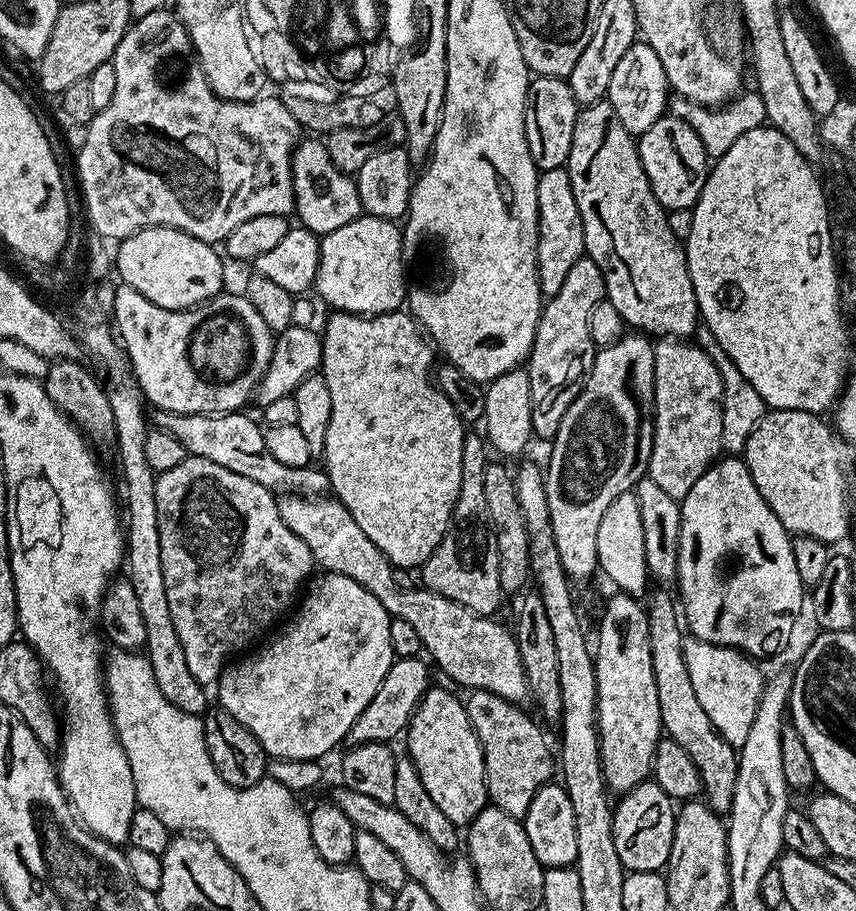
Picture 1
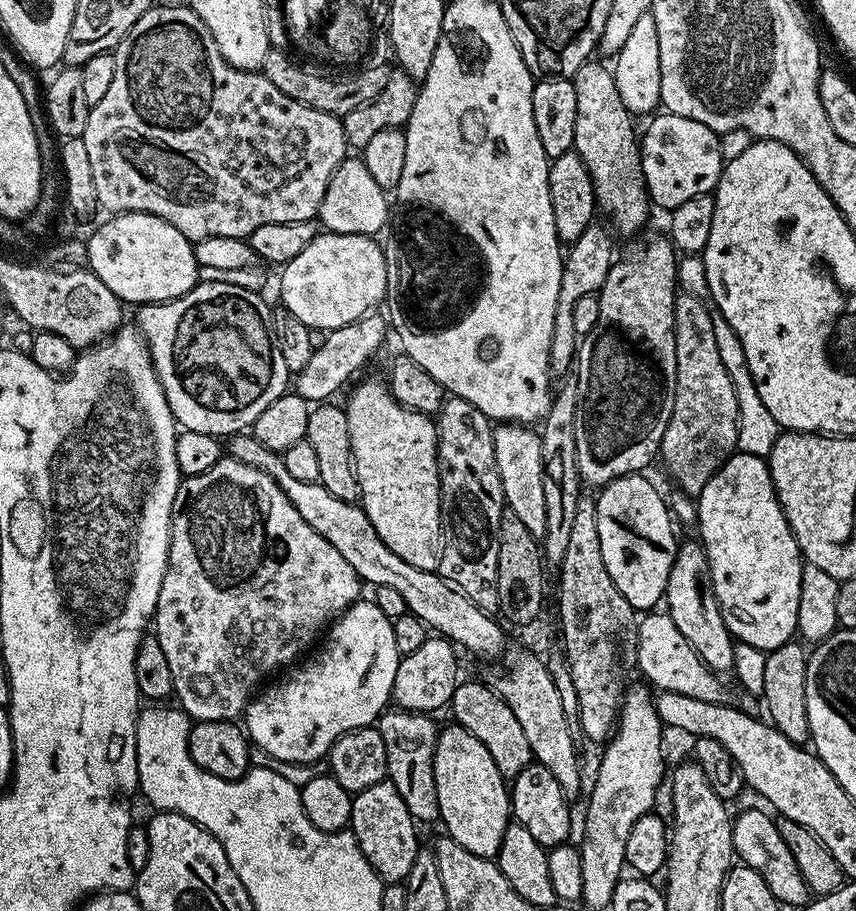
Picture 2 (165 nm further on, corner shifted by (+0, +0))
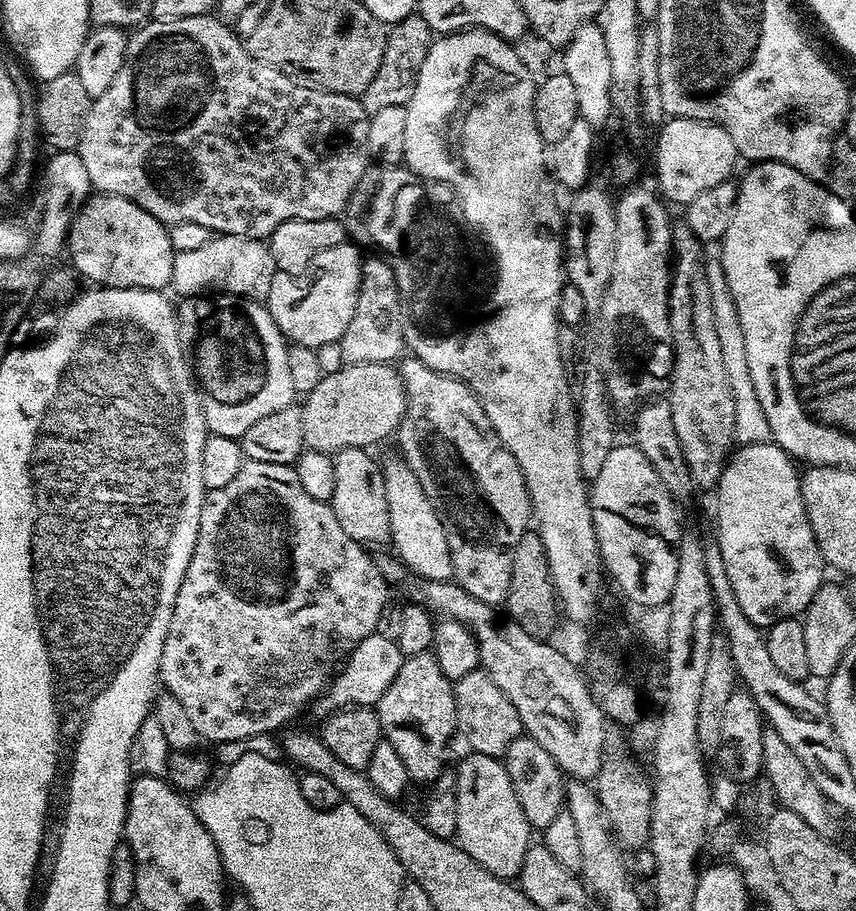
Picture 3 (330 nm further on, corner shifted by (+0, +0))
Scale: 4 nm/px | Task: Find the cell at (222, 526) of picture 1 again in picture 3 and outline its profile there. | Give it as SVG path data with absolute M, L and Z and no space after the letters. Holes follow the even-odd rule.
M245 459L243 466L238 470L238 474L226 486L218 486L211 489L204 497L204 505L202 506L202 514L198 522L198 542L194 546L194 554L190 558L190 566L186 566L186 574L182 578L182 586L178 590L178 598L174 602L174 614L170 614L170 626L168 627L168 637L162 646L162 658L160 659L159 683L170 694L174 694L174 698L178 698L178 702L182 702L182 707L186 709L186 714L190 718L190 723L194 726L194 730L198 730L201 741L217 740L220 744L232 744L235 740L248 740L251 736L260 736L263 732L272 732L275 728L283 729L289 723L295 712L300 712L304 708L304 703L311 696L319 697L321 693L327 689L334 673L337 671L338 665L348 659L348 655L358 646L358 642L362 642L362 638L373 635L377 631L376 628L380 624L380 615L384 612L384 607L388 604L388 588L389 581L385 580L384 575L380 572L380 565L375 559L371 560L367 556L365 547L357 542L354 538L350 538L350 534L346 534L346 530L342 530L342 526L338 526L338 518L334 518L331 503L315 500L310 498L310 494L306 494L306 490L302 490L302 482L298 482L298 474L295 467L290 464L275 464L274 462L258 462L257 460Z

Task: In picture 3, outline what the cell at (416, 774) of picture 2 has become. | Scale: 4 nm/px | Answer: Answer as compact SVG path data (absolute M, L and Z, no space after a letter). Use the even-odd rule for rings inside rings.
M431 651L404 659L398 674L394 674L394 682L390 682L375 710L383 739L398 750L409 781L431 785L438 774L445 771L444 751L448 748L452 732L454 736L457 731L454 684L446 678L446 674L442 674L442 666L438 666Z

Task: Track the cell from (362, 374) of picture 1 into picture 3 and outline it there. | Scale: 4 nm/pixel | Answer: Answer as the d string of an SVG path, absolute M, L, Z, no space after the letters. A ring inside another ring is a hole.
M403 458L383 461L382 471L386 486L386 506L390 516L390 541L395 555L401 565L408 568L420 580L452 580L452 559L450 546L446 546L446 530L442 530L442 522L430 502L426 498L426 490L422 490L422 482L410 470Z

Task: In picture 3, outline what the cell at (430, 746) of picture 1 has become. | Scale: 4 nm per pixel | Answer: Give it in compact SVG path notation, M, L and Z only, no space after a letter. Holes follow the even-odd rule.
M469 751L468 757L454 768L458 798L458 826L454 837L474 862L503 880L519 877L526 850L533 843L534 830L522 814L522 802L514 794L514 782L495 756Z

